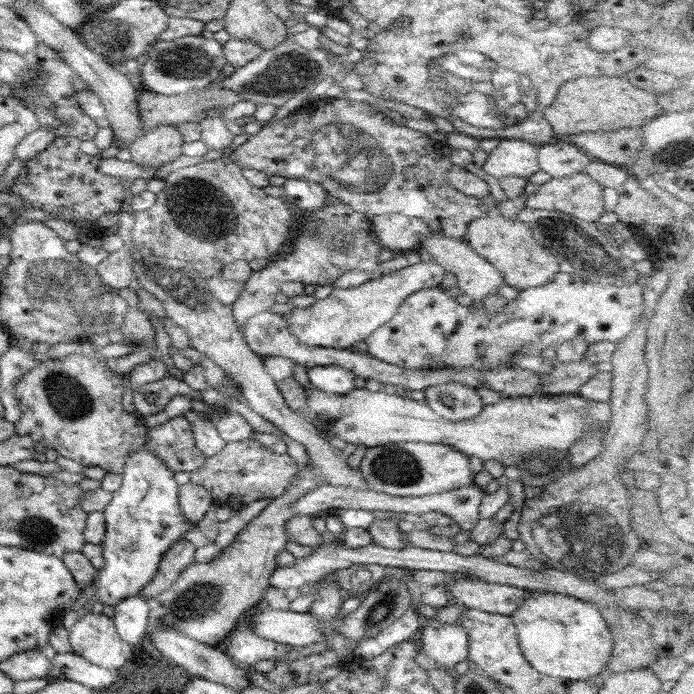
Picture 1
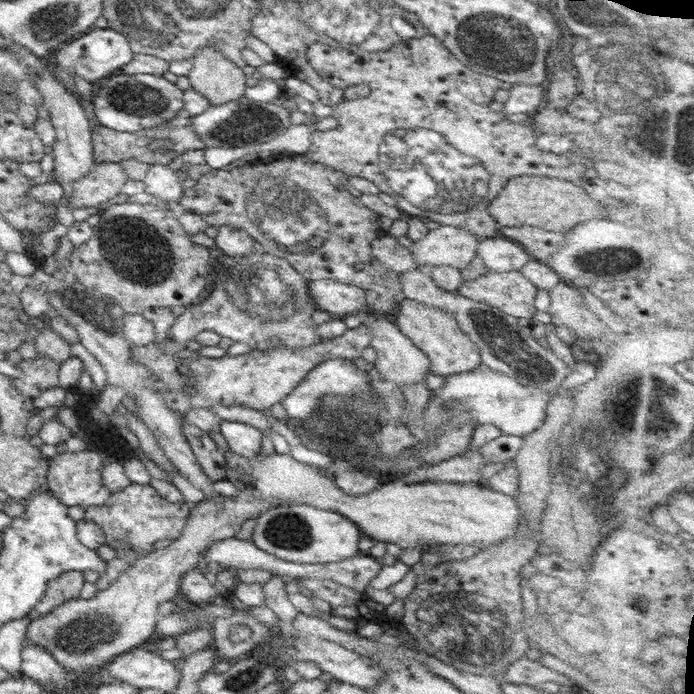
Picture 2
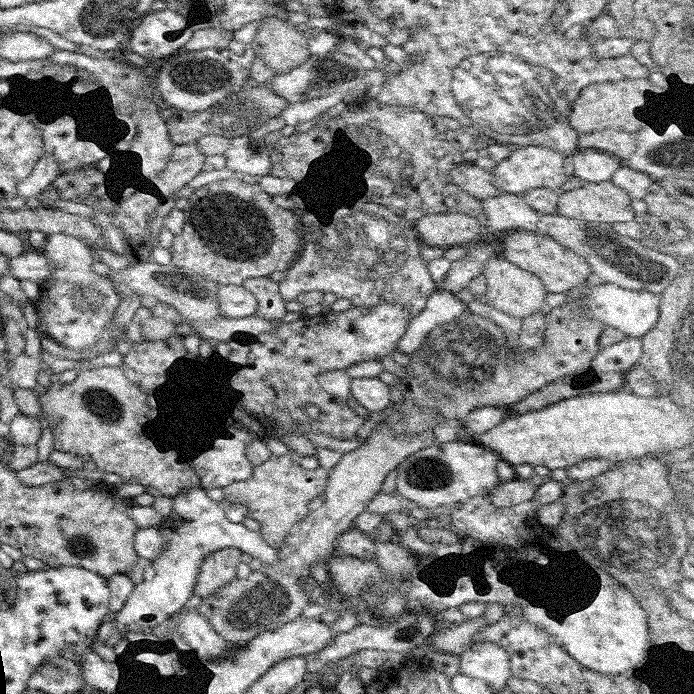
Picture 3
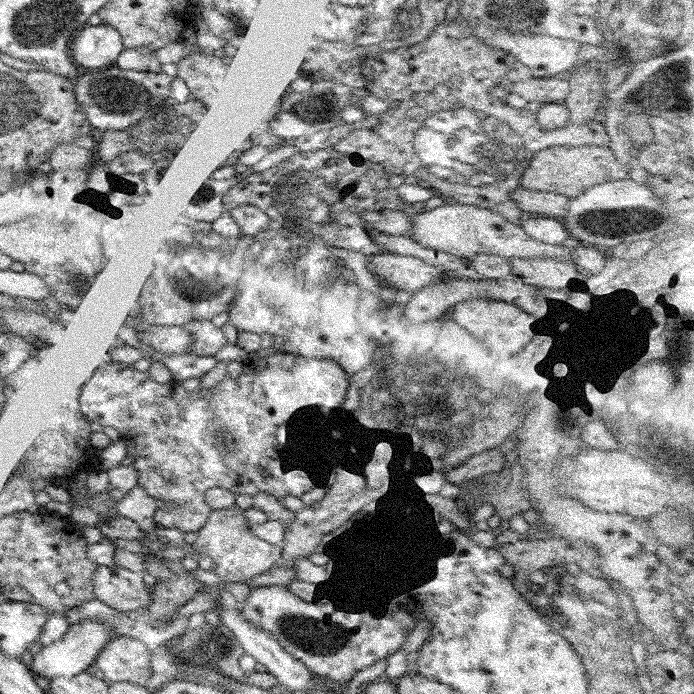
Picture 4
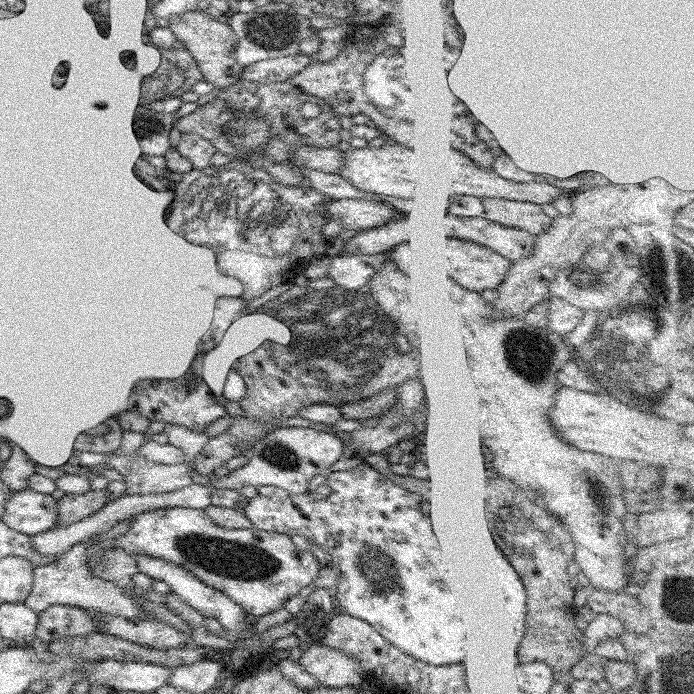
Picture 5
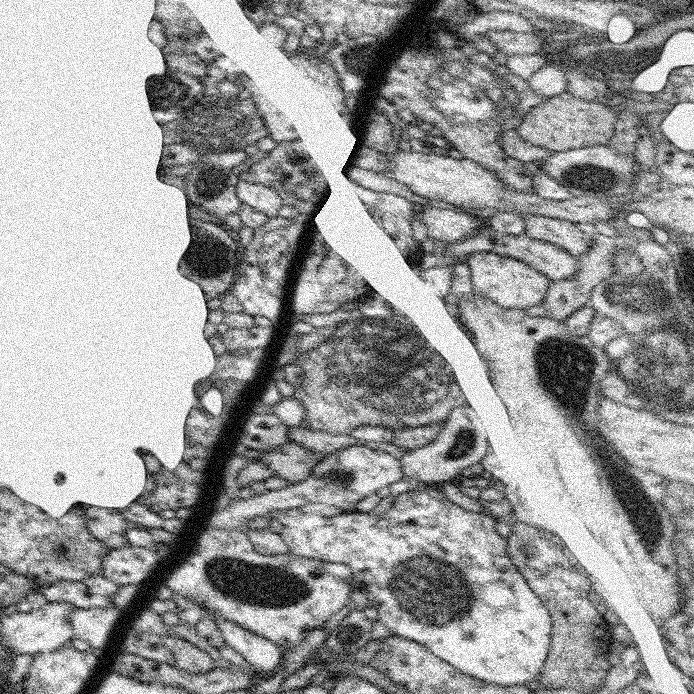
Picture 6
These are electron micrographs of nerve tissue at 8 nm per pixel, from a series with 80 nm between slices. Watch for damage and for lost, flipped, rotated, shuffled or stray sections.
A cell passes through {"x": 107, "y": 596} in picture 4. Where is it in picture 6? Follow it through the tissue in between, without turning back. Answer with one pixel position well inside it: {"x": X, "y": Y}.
{"x": 122, "y": 566}

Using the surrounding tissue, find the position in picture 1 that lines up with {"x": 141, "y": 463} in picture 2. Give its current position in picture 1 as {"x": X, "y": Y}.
{"x": 238, "y": 422}

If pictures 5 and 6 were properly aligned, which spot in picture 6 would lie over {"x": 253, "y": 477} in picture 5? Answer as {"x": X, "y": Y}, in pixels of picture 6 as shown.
{"x": 300, "y": 498}

